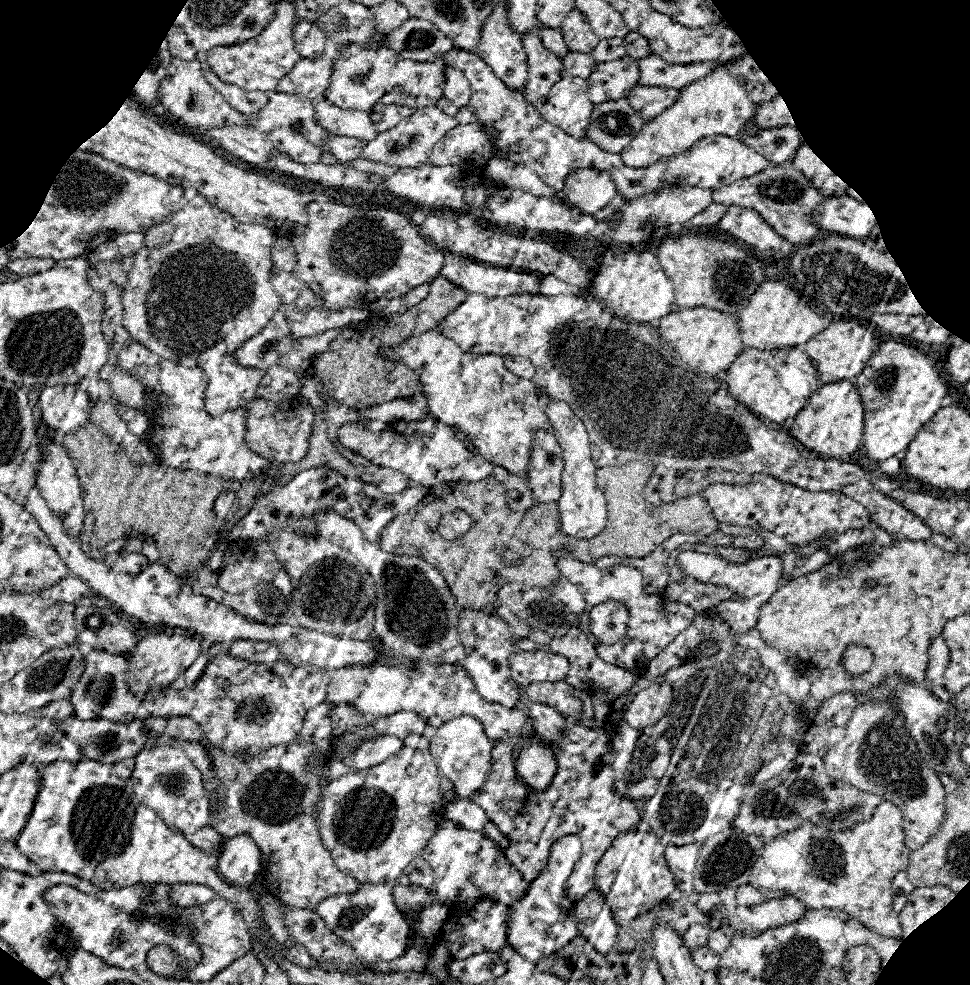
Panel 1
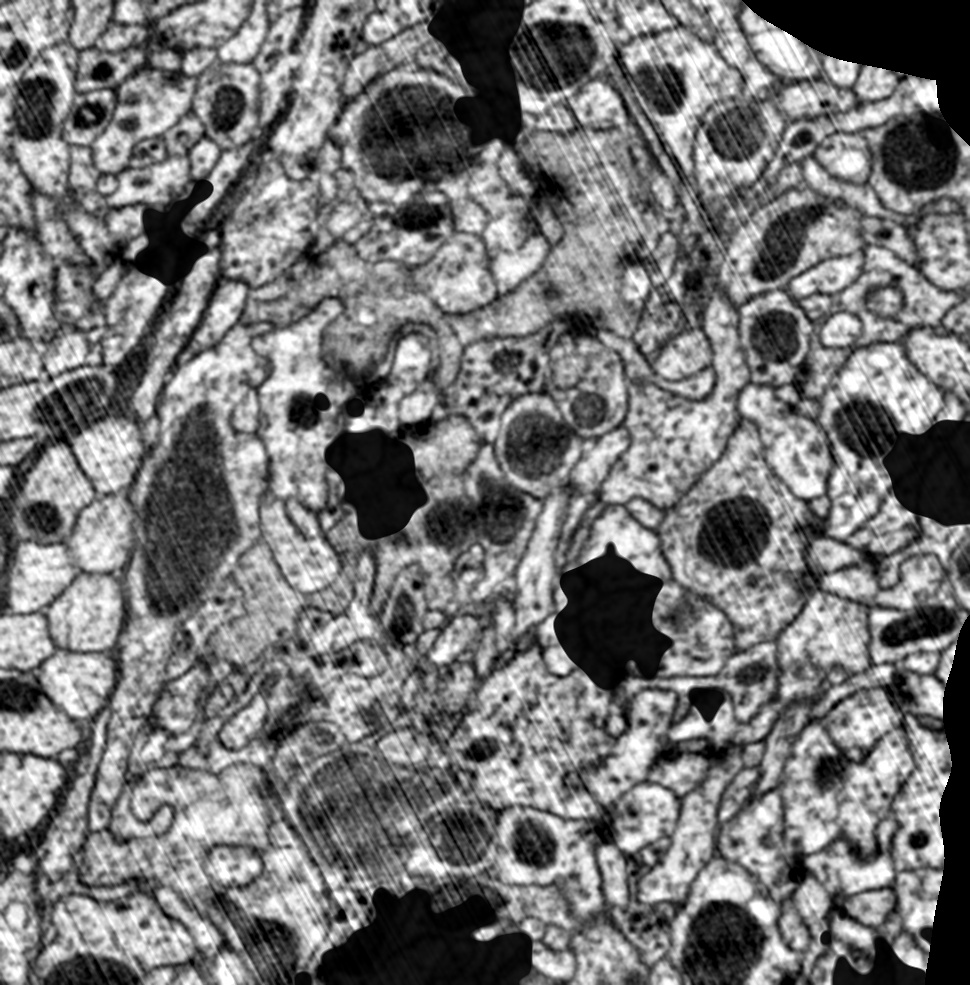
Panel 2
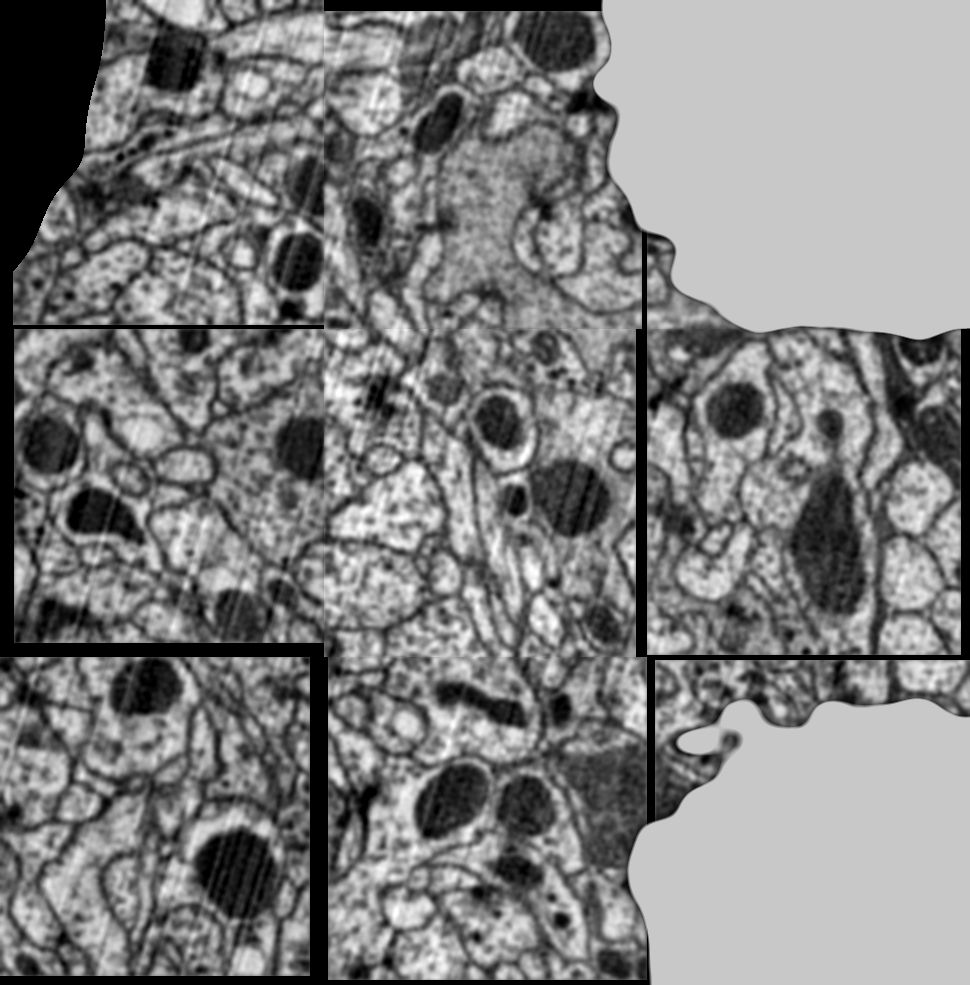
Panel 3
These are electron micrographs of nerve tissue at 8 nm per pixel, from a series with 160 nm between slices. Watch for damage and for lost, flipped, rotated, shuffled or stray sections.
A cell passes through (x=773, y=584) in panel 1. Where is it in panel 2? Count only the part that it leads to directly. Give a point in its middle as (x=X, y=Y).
(x=241, y=728)

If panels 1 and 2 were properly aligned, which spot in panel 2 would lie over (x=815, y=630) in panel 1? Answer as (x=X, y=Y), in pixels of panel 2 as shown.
(x=231, y=810)

